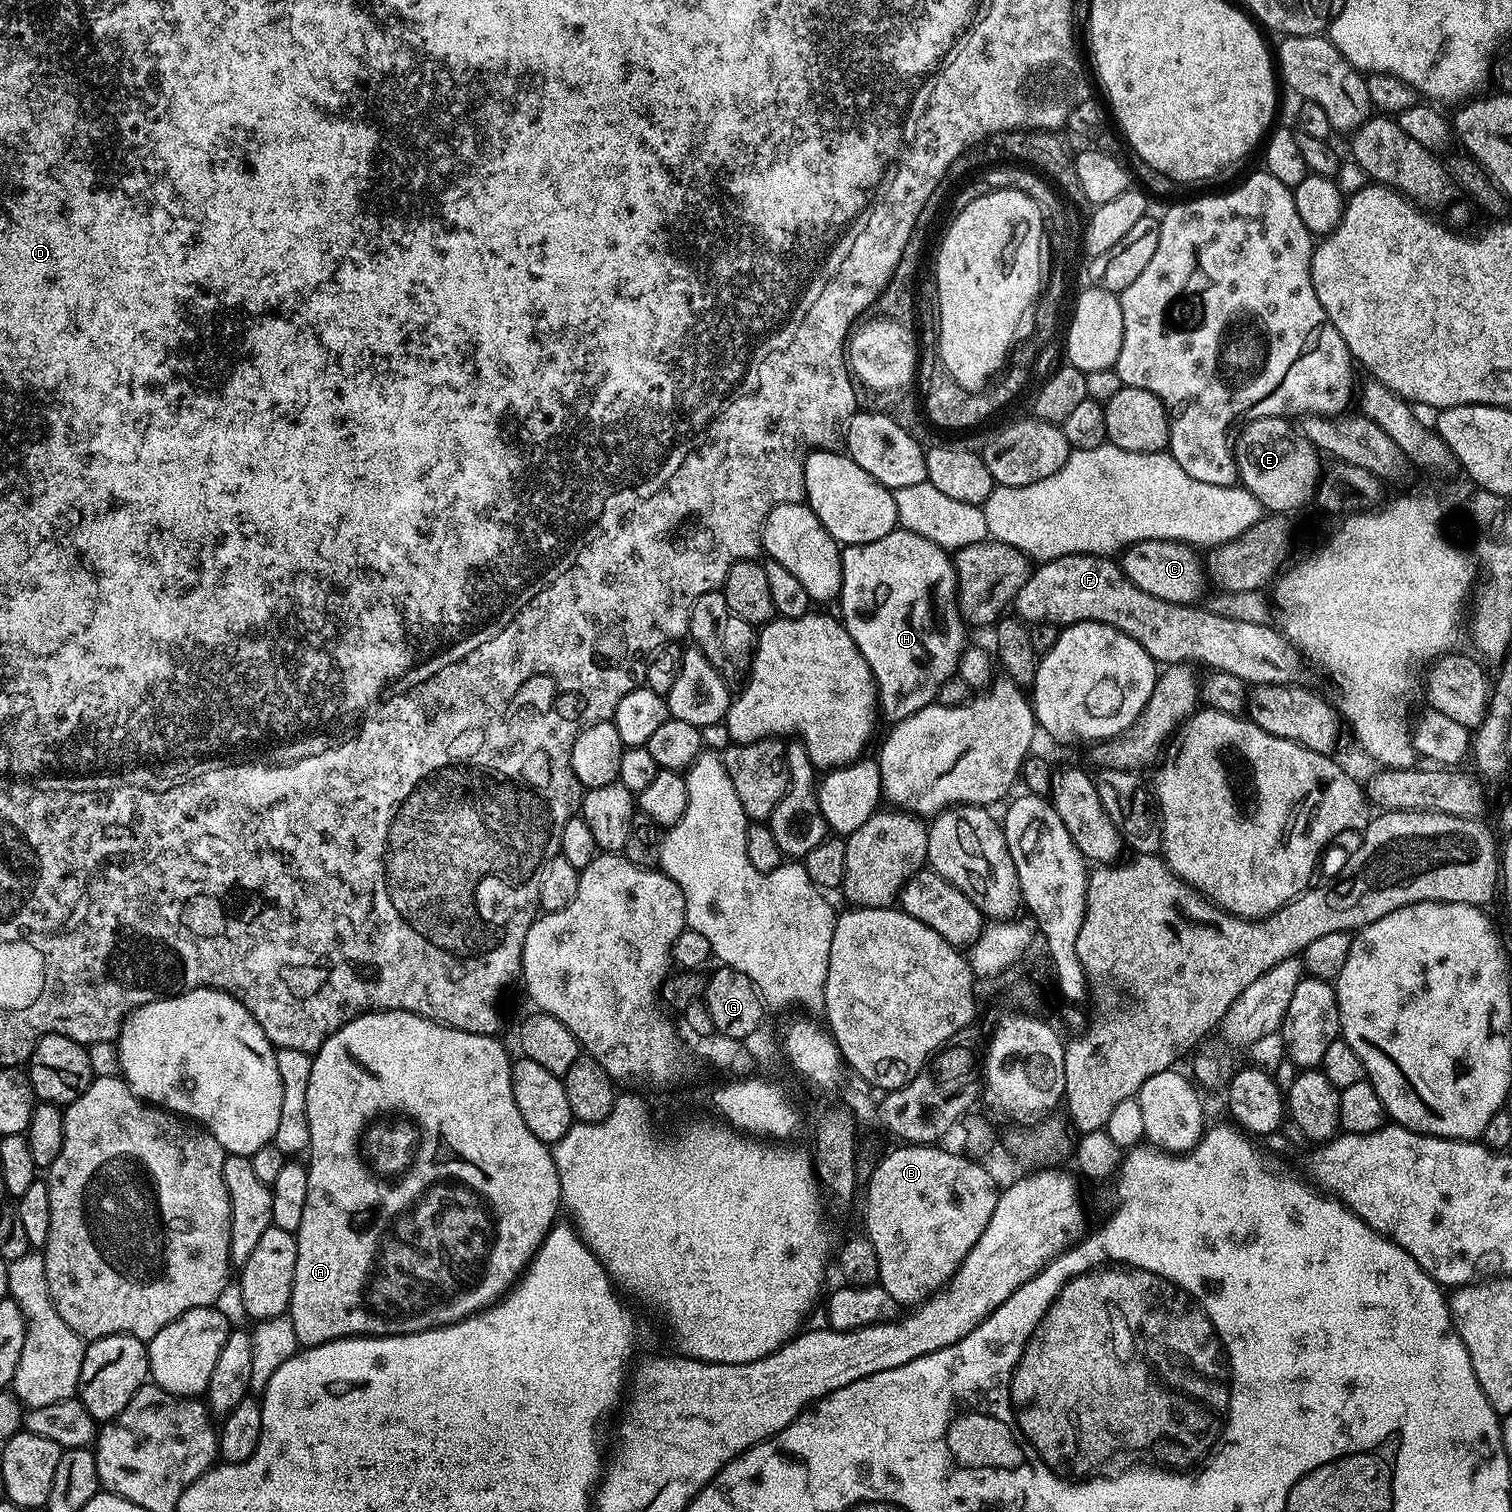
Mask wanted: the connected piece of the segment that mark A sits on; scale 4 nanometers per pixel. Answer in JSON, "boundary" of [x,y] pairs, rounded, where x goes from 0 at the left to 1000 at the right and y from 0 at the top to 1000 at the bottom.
{"boundary":[[[241,669],[239,672],[235,672],[230,677],[227,677],[220,685],[216,687],[214,691],[206,698],[206,707],[205,708],[205,718],[202,718],[202,739],[205,742],[205,755],[202,763],[202,798],[200,800],[200,811],[196,814],[196,823],[197,824],[197,835],[194,837],[194,851],[193,851],[193,860],[190,862],[190,870],[194,874],[194,882],[196,890],[201,892],[207,892],[219,886],[229,886],[233,884],[268,884],[276,882],[285,878],[294,878],[296,876],[302,876],[310,870],[314,870],[315,868],[329,862],[343,847],[345,842],[352,835],[354,827],[358,824],[362,815],[368,809],[372,802],[370,792],[370,782],[369,774],[365,765],[365,759],[353,753],[351,745],[348,745],[345,737],[343,737],[343,731],[340,729],[339,720],[339,701],[336,696],[330,690],[328,685],[319,685],[311,684],[308,681],[298,680],[291,677],[288,675],[282,675],[273,669]]]}

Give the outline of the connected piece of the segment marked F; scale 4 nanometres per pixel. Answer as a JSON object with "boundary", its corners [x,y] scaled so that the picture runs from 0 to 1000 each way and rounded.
{"boundary":[[[705,366],[699,370],[688,372],[683,378],[683,381],[673,390],[671,397],[671,407],[678,411],[690,411],[699,414],[724,411],[724,413],[733,413],[742,419],[750,422],[758,433],[767,440],[773,439],[785,439],[792,438],[800,439],[800,442],[811,446],[816,446],[816,448],[821,448],[826,454],[834,452],[857,452],[860,447],[860,435],[861,431],[849,417],[838,413],[821,411],[816,409],[808,409],[808,406],[803,406],[798,401],[791,399],[777,399],[771,398],[769,396],[763,396],[758,393],[758,390],[753,390],[747,382],[745,382],[743,375],[738,373],[737,370],[730,366],[717,368],[715,366]]]}

